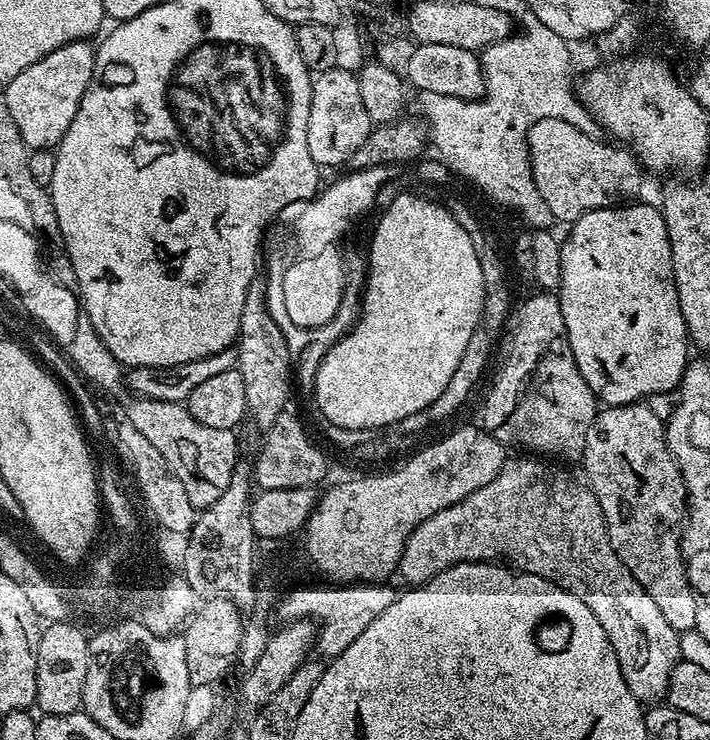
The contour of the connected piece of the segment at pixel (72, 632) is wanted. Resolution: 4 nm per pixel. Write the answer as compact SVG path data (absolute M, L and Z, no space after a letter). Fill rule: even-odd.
M76 622L49 623L40 633L38 642L38 674L36 675L35 707L45 716L65 716L81 711L84 703L84 687L86 686L86 670L90 666L89 633L80 629Z

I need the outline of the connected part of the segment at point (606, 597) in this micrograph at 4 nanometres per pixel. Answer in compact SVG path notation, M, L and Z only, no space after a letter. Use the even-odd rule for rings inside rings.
M544 458L524 459L528 460L505 459L494 482L486 482L482 490L474 490L474 494L462 498L462 502L446 506L446 510L438 510L438 514L418 525L404 546L398 576L405 580L405 585L419 586L427 584L455 564L503 562L517 572L529 572L538 578L546 578L562 590L574 594L574 598L582 598L582 602L590 606L594 618L598 618L602 630L606 630L610 646L614 646L614 654L620 663L622 678L626 678L626 686L630 686L630 694L648 706L663 701L668 694L670 674L682 659L681 633L675 632L670 622L666 622L654 598L642 590L618 554L614 554L602 506L598 506L598 498L587 479L579 475L576 477L570 469L559 468L556 465L559 463Z

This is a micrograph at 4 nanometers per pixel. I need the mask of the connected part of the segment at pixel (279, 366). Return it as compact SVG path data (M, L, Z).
M257 274L250 286L246 286L246 302L242 302L242 318L234 349L237 353L238 370L246 382L247 415L256 419L260 430L268 429L286 411L289 407L288 395L292 392L292 380L288 377L290 360L282 347L284 334L278 323L274 322L274 316L270 307L267 279Z

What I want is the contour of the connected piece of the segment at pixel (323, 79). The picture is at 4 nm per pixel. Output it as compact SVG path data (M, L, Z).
M337 66L319 73L312 81L310 94L310 122L306 126L306 146L310 146L310 158L325 169L335 164L347 165L348 159L371 134L374 122L362 106L362 90L358 90L358 75Z

